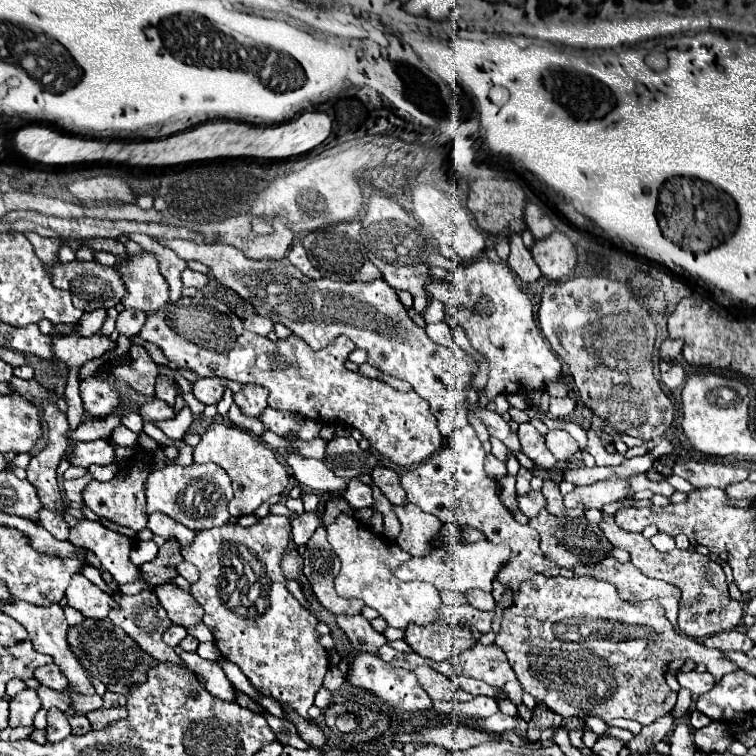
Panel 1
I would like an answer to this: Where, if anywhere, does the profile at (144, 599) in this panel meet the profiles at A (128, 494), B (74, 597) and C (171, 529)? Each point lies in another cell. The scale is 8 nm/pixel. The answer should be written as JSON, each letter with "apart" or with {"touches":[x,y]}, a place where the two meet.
{"A":"apart","B":{"touches":[113,608]},"C":"apart"}

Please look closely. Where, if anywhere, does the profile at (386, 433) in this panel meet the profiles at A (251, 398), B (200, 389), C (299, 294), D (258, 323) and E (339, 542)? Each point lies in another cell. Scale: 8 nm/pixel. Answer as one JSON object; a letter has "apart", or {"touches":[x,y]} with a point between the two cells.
{"A":{"touches":[259,386]},"B":{"touches":[212,376]},"C":{"touches":[326,344]},"D":{"touches":[251,331]},"E":"apart"}

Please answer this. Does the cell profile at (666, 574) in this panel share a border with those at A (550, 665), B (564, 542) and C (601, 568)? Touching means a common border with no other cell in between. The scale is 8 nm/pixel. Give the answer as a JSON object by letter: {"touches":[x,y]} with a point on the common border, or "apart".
{"A":{"touches":[690,637]},"B":{"touches":[604,536]},"C":{"touches":[665,582]}}

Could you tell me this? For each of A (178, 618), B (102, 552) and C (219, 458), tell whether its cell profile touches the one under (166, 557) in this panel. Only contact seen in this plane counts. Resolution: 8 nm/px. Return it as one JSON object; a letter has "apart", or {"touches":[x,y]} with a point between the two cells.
{"A":{"touches":[162,584]},"B":{"touches":[138,573]},"C":"apart"}

